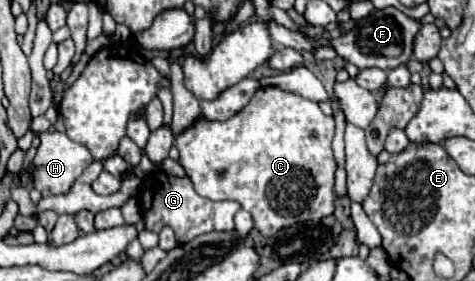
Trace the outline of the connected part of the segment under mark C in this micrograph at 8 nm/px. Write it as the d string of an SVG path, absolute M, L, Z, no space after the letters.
M267 86L259 88L251 102L229 120L211 122L199 116L175 138L175 146L181 154L179 164L185 168L201 196L211 200L237 200L241 208L253 216L255 228L263 236L275 236L285 226L295 226L301 220L321 220L333 214L333 186L337 170L331 150L333 134L335 118L323 114L317 102Z

